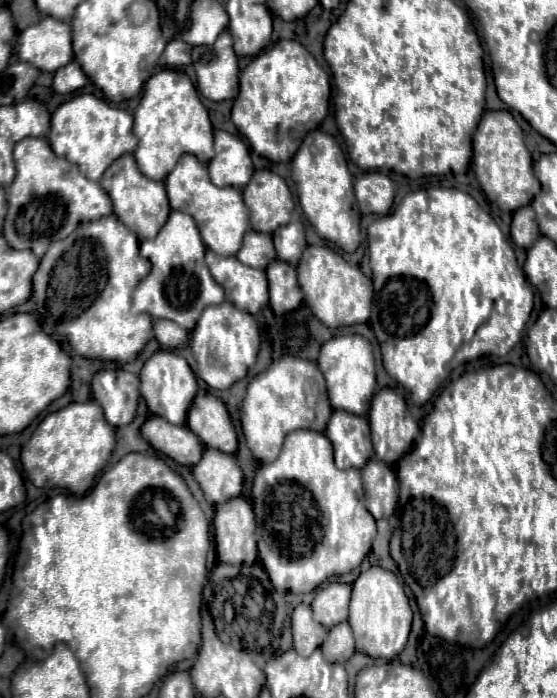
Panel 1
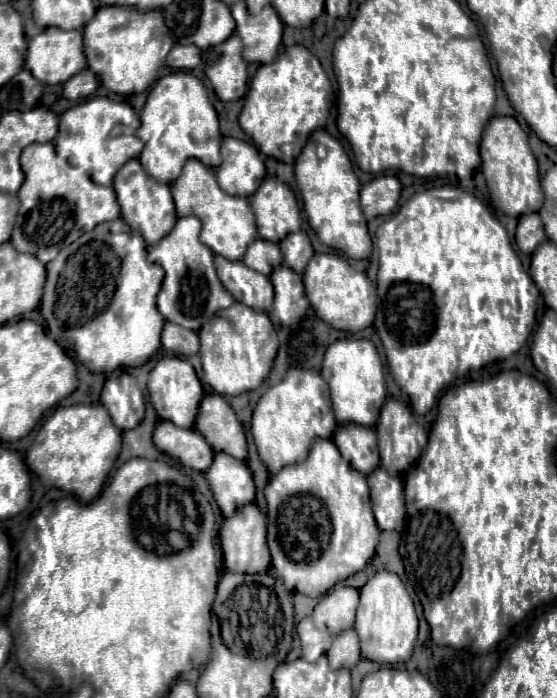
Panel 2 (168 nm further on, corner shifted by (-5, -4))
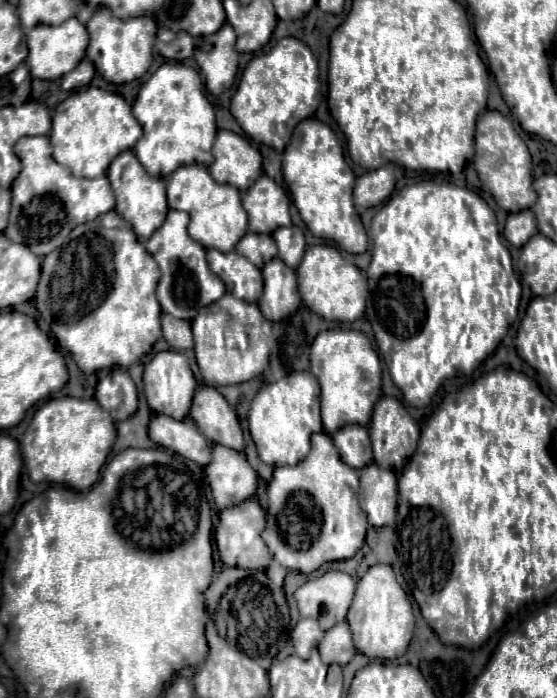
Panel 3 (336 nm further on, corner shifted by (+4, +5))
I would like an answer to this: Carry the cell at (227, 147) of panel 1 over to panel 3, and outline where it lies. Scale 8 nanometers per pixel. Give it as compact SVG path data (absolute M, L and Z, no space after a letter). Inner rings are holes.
M218 130L212 154L214 164L208 170L218 184L230 184L244 192L262 174L260 152L230 130Z

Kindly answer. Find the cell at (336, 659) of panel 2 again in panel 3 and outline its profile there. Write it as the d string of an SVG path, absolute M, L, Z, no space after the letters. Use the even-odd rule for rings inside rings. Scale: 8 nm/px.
M346 622L336 624L334 628L330 628L324 638L318 644L318 652L324 664L348 664L352 660L352 656L356 654L356 648L352 644L352 634Z

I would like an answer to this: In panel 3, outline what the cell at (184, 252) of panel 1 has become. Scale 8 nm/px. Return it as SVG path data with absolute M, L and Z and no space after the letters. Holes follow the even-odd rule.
M170 210L164 224L150 236L150 240L144 242L144 248L154 256L154 260L160 266L162 278L156 288L156 298L166 314L172 314L174 318L182 320L194 320L194 316L208 304L220 300L226 292L226 286L214 272L210 272L206 262L206 250L202 244L190 238L188 234L188 222L190 216L182 210Z

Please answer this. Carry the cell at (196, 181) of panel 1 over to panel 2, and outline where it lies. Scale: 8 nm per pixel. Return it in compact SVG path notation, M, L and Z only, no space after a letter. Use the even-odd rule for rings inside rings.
M189 159L179 175L177 181L171 185L171 193L175 199L175 209L179 217L193 215L199 217L203 223L199 239L215 253L223 255L227 259L241 259L251 241L257 237L255 229L255 215L251 213L249 201L245 197L231 197L227 195L215 181L215 171L211 167L205 167L197 159Z

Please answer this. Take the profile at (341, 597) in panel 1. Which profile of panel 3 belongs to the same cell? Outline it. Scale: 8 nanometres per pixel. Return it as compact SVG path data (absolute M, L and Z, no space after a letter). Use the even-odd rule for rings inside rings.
M326 572L314 580L308 580L296 590L296 602L302 618L316 618L322 630L346 618L352 604L356 580L344 572Z

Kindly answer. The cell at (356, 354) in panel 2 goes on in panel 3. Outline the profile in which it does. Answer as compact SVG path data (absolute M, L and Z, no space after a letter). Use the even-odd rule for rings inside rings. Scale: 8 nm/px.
M334 328L320 332L310 348L310 370L320 382L322 390L322 424L328 434L336 432L342 424L370 422L374 402L380 398L380 358L370 340L354 330Z

